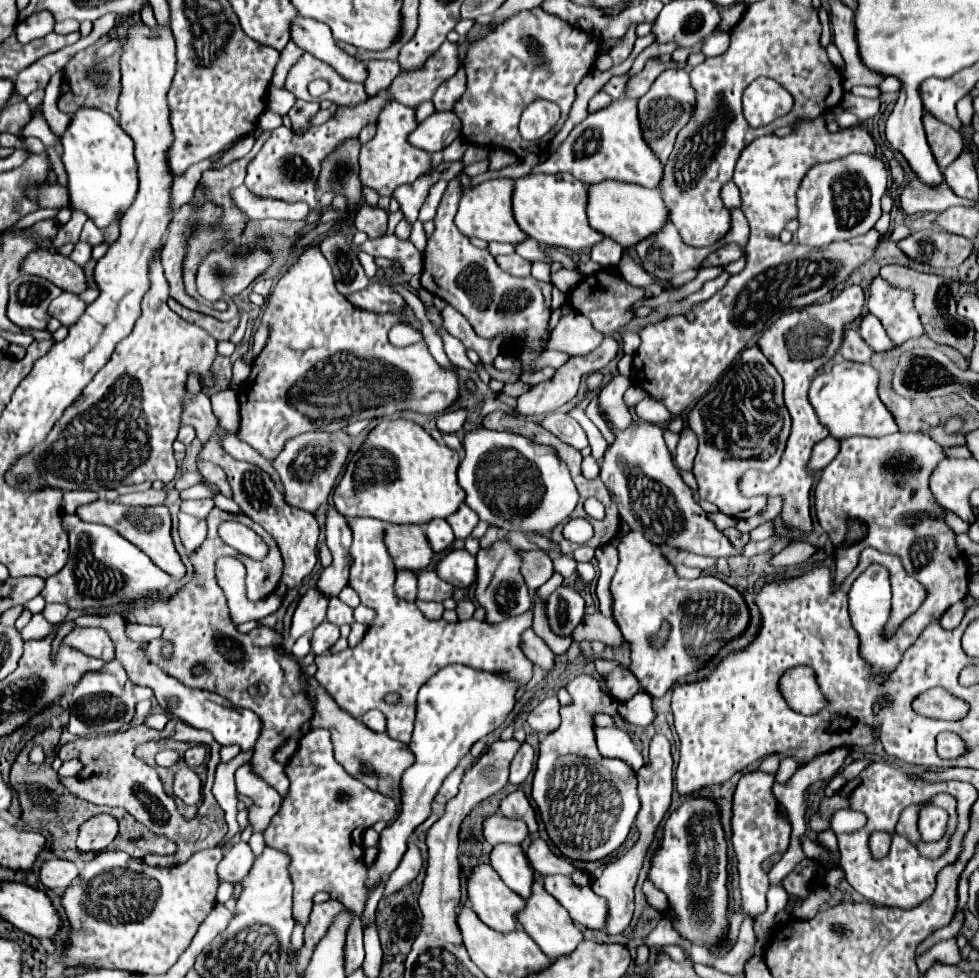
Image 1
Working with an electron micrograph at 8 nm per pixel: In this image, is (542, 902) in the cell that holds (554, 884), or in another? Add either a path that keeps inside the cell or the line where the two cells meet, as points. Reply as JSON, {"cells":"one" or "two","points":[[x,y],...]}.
{"cells":"two","points":[[541,879],[544,889],[560,902],[560,905],[570,914],[572,921],[581,928]]}

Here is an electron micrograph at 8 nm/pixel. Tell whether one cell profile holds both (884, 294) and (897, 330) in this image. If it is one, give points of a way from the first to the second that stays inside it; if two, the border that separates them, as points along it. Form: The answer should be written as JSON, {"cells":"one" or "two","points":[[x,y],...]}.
{"cells":"one","points":[[885,312]]}

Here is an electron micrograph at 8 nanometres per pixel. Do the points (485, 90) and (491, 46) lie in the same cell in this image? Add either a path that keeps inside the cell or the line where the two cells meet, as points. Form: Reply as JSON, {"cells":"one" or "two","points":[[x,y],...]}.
{"cells":"one","points":[[487,67]]}

